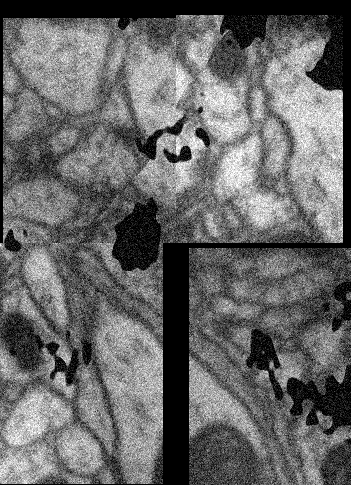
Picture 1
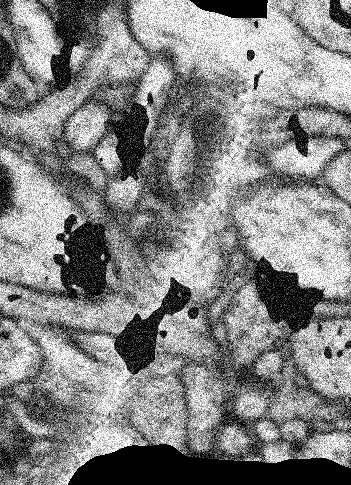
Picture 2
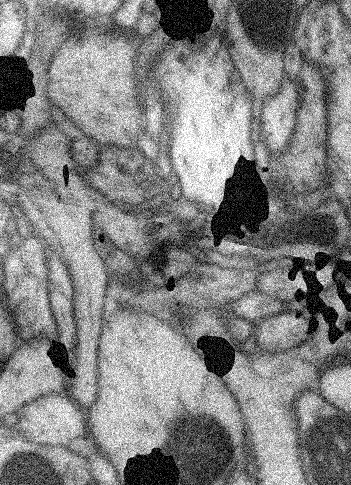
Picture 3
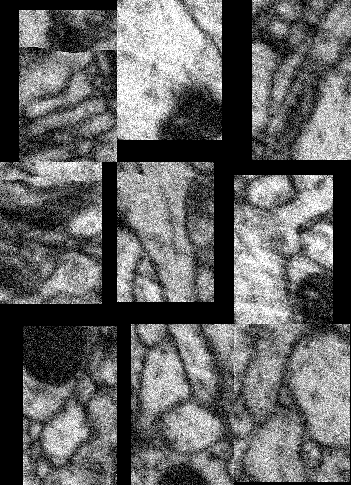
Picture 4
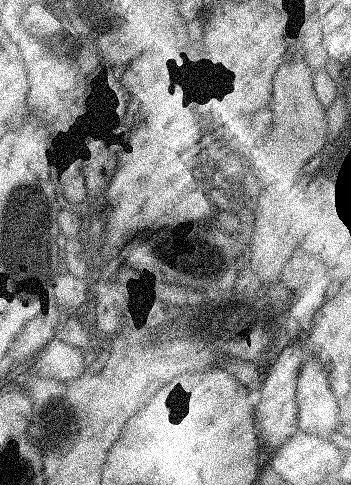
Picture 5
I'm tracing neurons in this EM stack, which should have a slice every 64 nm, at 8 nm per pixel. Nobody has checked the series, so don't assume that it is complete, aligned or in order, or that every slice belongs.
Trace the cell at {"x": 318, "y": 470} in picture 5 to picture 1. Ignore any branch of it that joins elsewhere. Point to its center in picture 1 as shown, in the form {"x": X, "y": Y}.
{"x": 78, "y": 451}

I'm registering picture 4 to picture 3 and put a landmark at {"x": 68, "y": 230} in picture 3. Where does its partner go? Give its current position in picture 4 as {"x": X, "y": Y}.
{"x": 161, "y": 217}

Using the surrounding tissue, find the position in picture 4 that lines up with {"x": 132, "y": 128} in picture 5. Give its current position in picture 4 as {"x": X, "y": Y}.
{"x": 32, "y": 447}

